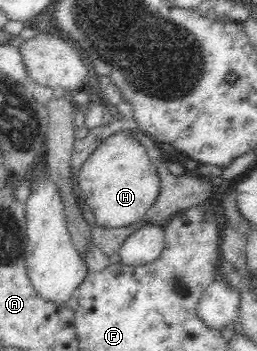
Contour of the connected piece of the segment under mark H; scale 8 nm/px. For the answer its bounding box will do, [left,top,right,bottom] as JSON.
[76,130,160,231]

